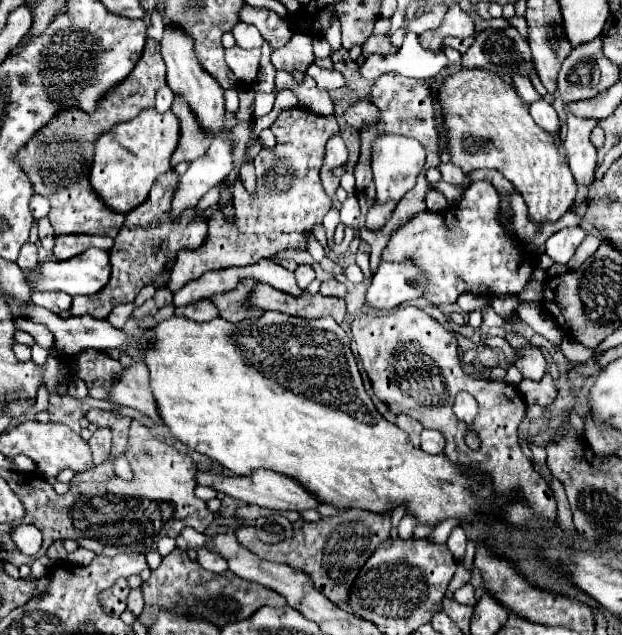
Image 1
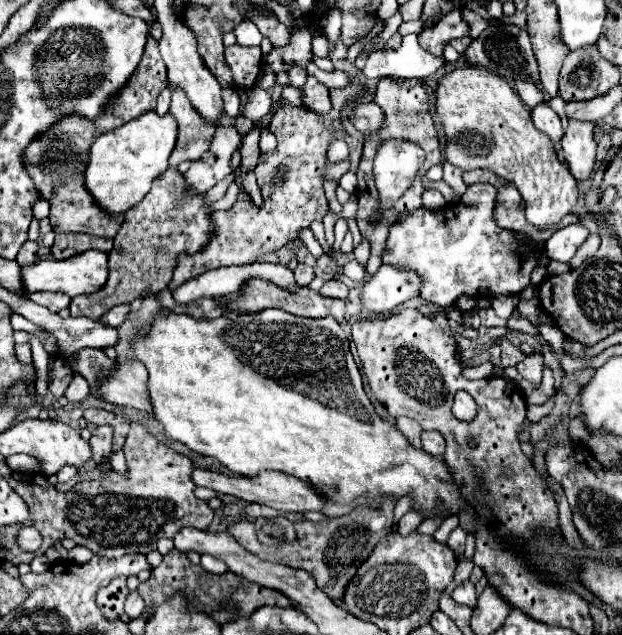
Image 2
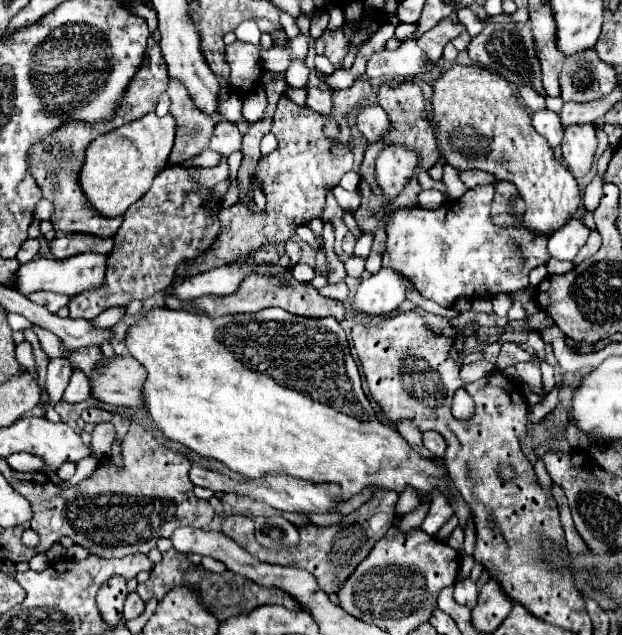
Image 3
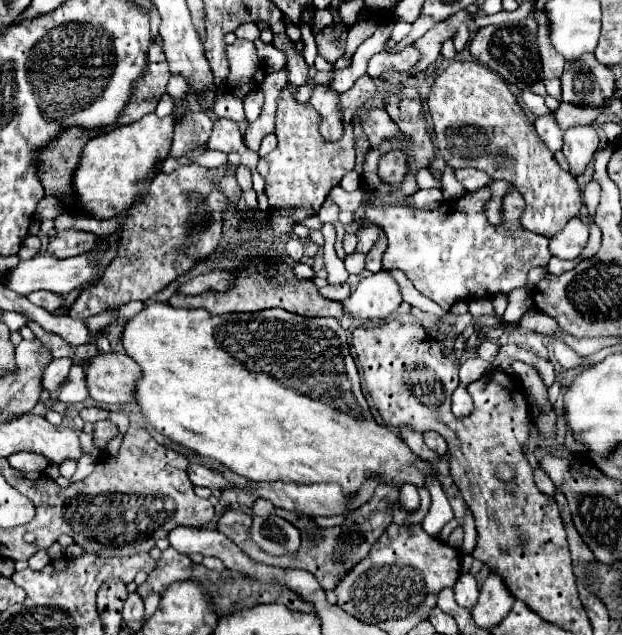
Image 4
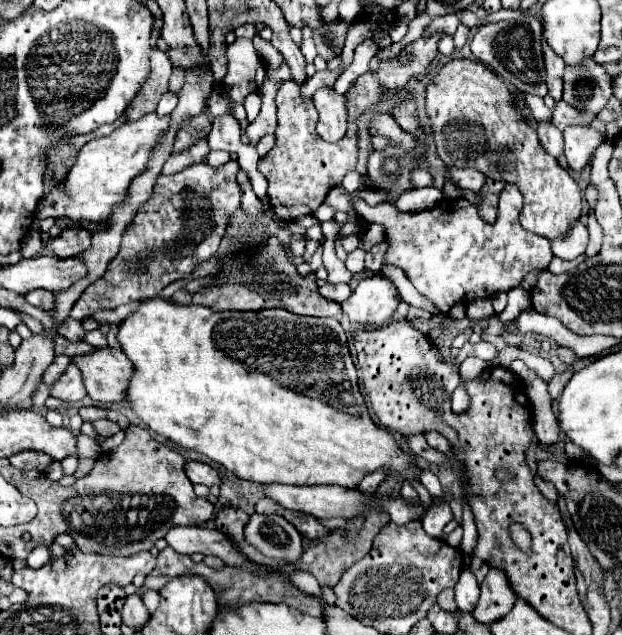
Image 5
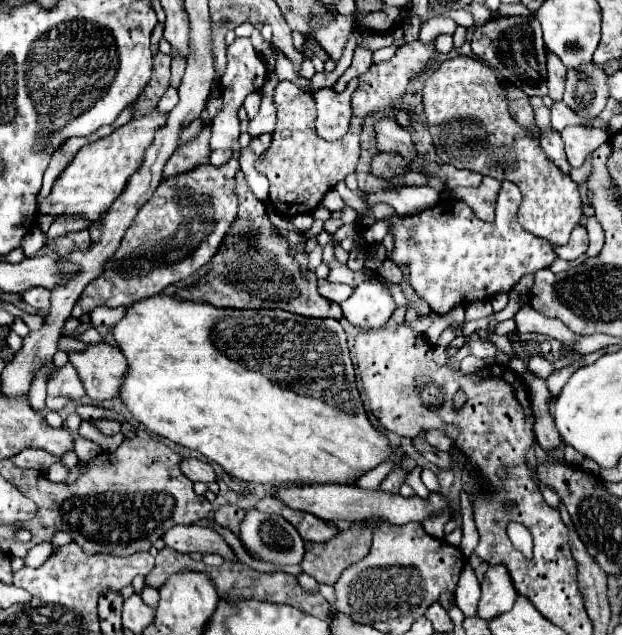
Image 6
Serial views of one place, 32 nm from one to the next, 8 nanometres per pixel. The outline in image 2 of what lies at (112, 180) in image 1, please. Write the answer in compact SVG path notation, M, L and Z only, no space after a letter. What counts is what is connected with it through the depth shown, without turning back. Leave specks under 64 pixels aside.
M142 114L102 136L98 136L90 150L90 162L86 168L86 188L94 196L100 208L108 214L124 214L136 206L150 190L154 178L168 168L168 158L176 146L178 124L172 114Z

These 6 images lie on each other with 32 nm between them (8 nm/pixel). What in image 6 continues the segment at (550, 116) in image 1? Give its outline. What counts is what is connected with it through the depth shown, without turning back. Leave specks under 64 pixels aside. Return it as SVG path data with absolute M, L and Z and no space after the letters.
M550 128L548 132L540 132L540 146L548 154L548 158L552 158L554 164L558 164L558 168L562 172L570 170L570 164L566 162L566 156L564 156L564 142L562 142L558 130Z

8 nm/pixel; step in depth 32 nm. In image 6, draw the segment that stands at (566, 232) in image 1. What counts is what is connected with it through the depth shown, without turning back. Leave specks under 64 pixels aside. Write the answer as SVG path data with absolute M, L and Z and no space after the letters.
M578 224L570 234L568 244L554 246L554 252L564 260L576 260L580 254L586 252L586 248L588 248L588 234L586 234L586 228L582 224Z

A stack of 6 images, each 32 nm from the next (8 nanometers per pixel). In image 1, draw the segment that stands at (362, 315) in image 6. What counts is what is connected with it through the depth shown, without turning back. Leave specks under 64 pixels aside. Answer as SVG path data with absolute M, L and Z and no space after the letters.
M382 262L366 292L366 304L372 308L390 310L402 302L424 296L426 288L428 276L416 262Z

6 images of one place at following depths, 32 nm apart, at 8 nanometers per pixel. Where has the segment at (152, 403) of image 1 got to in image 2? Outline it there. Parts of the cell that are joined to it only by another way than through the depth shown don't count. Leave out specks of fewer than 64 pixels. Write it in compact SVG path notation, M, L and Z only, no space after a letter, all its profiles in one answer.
M130 360L118 364L112 374L100 380L100 392L106 402L116 406L130 406L152 414L152 400L148 398L148 370L142 362Z

